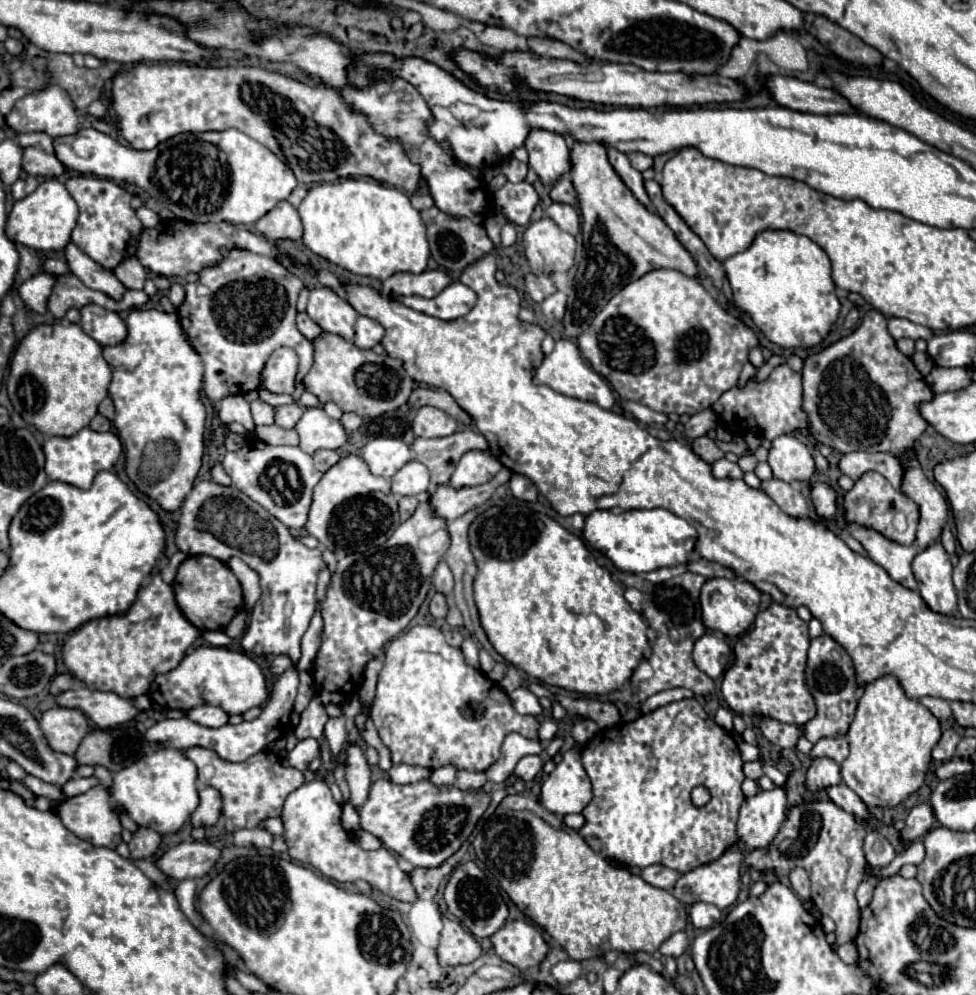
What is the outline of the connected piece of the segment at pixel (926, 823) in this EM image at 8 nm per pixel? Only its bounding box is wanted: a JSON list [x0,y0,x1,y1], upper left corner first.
[899,805,935,845]

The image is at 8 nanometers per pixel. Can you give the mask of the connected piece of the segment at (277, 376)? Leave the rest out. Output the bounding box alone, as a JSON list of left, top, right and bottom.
[261,347,299,393]

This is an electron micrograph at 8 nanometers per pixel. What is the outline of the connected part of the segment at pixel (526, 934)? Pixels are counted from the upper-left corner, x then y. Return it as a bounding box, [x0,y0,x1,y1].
[491,921,549,969]

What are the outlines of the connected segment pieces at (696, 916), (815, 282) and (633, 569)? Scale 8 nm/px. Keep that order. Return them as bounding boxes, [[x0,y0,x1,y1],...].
[[689,903,721,929],[723,229,839,349],[583,509,697,573]]

